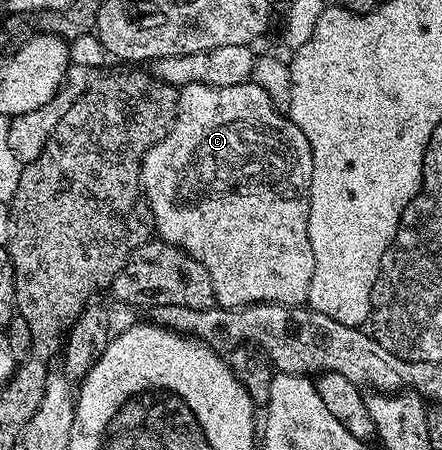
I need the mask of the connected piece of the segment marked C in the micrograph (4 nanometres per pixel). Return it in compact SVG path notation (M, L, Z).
M249 80L233 86L207 86L206 84L186 84L179 87L176 100L176 120L168 130L168 135L155 142L146 152L140 165L140 184L144 187L144 197L152 213L152 225L159 241L168 242L179 250L185 250L214 280L216 305L226 310L239 310L241 306L256 306L260 302L273 302L279 306L303 306L310 292L310 280L314 280L314 248L310 248L308 217L310 204L308 195L312 192L314 160L310 140L302 136L292 119L276 110L270 96Z

